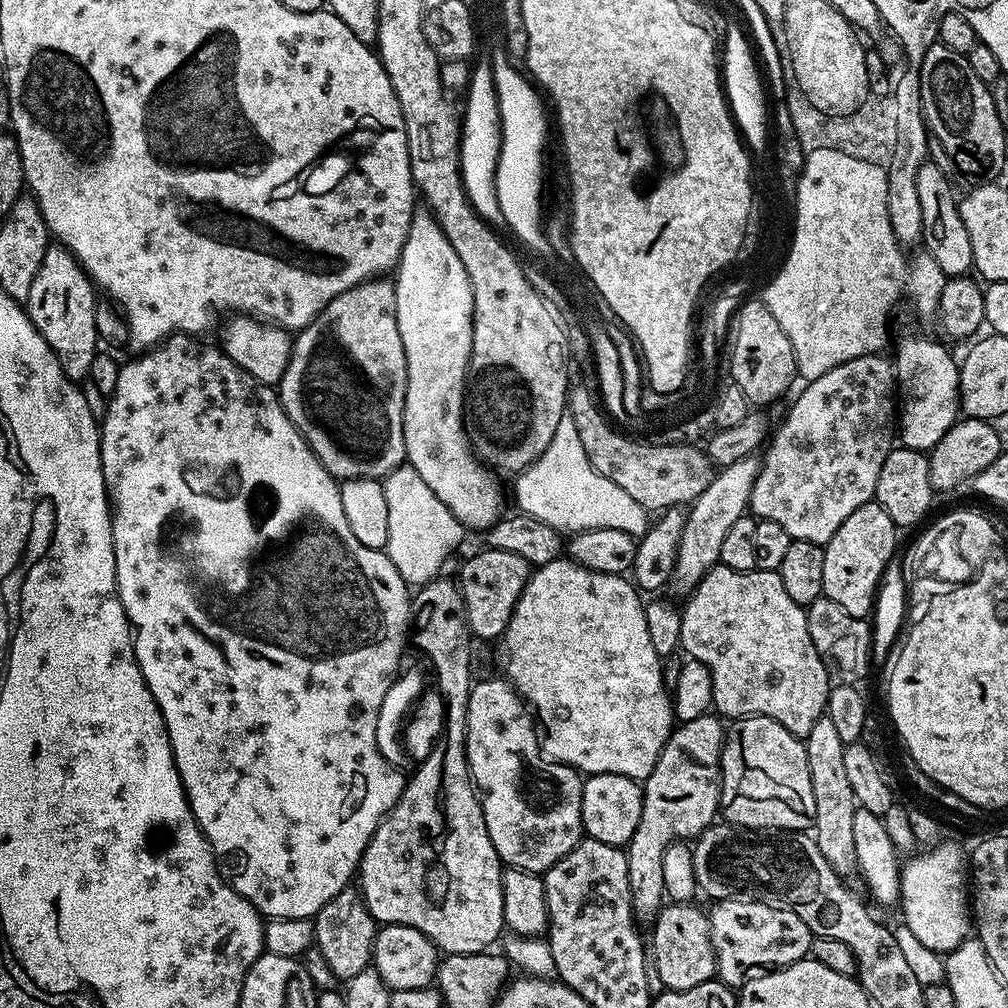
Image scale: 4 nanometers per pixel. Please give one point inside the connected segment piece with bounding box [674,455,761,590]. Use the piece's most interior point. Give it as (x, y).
(708, 519)

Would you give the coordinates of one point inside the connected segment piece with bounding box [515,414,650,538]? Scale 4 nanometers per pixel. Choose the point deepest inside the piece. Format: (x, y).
(561, 487)

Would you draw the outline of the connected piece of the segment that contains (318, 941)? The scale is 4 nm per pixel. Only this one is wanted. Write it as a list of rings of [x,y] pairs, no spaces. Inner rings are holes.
[[[355,887],[343,888],[314,917],[314,946],[322,950],[322,958],[326,958],[330,970],[334,970],[337,981],[347,982],[364,968],[372,964],[372,947],[378,925],[370,914],[363,896]]]

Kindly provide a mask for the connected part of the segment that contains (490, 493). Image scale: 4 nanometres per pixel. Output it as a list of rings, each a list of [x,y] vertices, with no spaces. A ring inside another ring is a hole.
[[[427,206],[417,207],[412,213],[408,237],[400,251],[400,262],[394,269],[394,283],[398,334],[402,334],[408,367],[408,385],[404,399],[404,451],[407,463],[418,470],[418,474],[422,474],[422,482],[426,482],[426,486],[434,490],[434,494],[453,512],[454,518],[461,521],[465,529],[495,528],[506,512],[501,477],[481,463],[472,451],[466,428],[464,432],[474,294],[470,278],[466,274],[466,266],[462,266],[462,258],[458,258],[454,246],[450,244],[442,226],[438,226]]]

